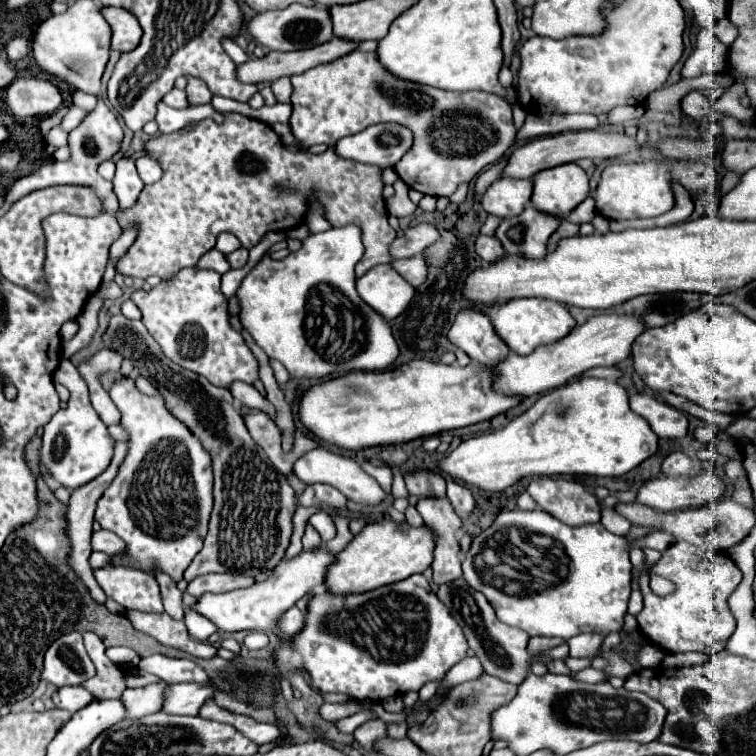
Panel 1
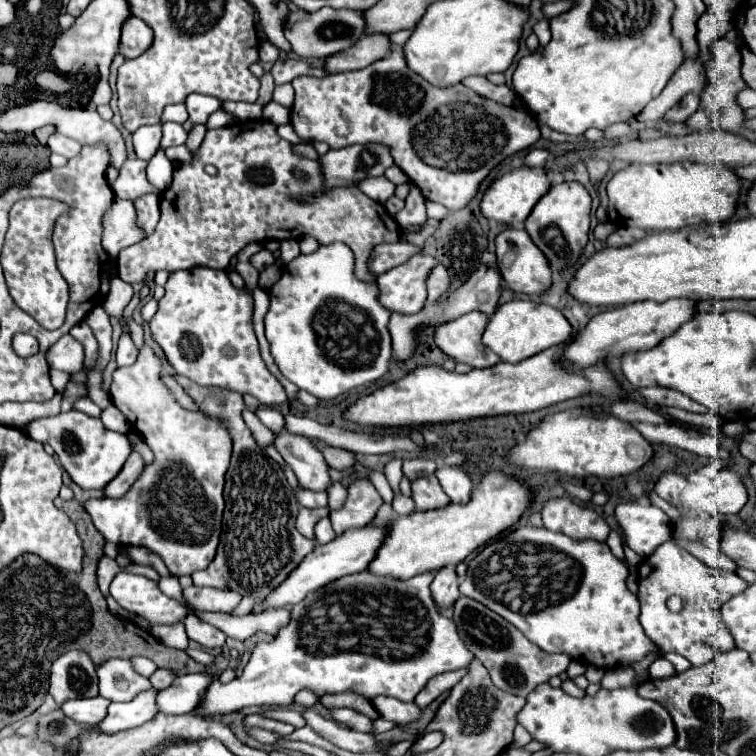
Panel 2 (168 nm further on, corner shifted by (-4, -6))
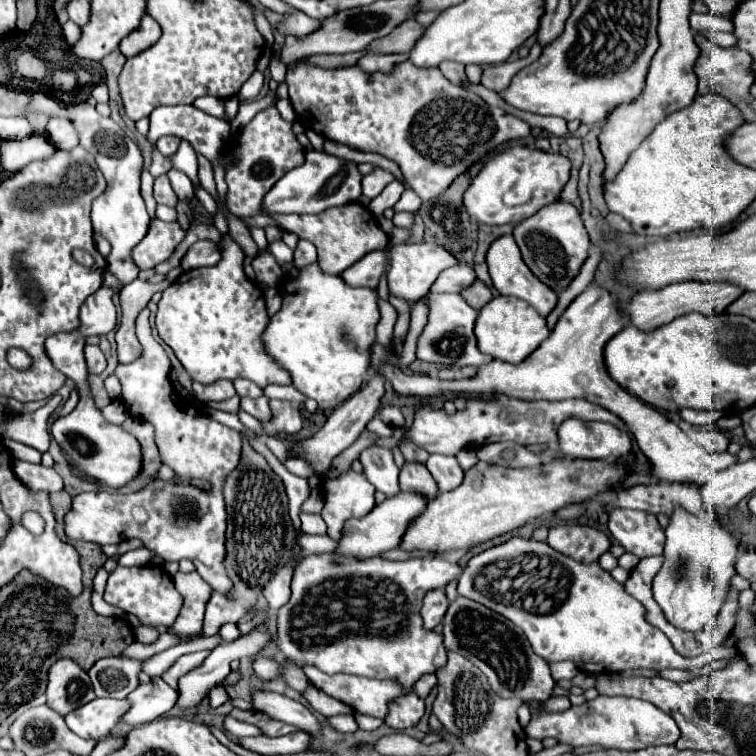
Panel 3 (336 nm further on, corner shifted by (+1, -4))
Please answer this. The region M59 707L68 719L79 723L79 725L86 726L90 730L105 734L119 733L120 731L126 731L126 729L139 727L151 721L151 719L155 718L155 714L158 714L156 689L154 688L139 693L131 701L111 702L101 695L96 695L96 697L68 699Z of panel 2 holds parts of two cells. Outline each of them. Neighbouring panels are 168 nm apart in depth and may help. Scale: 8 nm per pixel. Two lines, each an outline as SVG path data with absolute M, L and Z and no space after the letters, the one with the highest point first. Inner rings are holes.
M151 688L131 701L110 703L107 716L90 730L105 734L119 733L148 723L155 718L155 714L158 714L156 689Z
M96 695L96 697L68 699L59 707L68 719L90 728L102 722L107 716L110 703L112 702L104 699L103 696Z

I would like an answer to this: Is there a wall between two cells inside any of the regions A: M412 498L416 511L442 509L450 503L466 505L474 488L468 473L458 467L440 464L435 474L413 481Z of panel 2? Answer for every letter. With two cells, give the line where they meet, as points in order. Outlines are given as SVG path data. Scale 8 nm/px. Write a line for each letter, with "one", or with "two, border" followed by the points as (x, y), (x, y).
A: two, border (435, 474), (435, 478), (451, 502)

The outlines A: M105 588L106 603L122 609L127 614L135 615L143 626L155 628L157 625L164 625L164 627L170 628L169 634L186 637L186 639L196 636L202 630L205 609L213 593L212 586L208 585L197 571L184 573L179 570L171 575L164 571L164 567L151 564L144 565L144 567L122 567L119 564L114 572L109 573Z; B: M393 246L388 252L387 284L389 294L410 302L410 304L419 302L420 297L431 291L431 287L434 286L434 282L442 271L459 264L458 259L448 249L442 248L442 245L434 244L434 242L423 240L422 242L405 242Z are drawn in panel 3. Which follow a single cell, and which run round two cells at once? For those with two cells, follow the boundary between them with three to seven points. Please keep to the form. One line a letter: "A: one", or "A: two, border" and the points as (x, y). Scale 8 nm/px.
A: two, border (172, 575), (174, 587), (182, 596), (182, 605), (169, 627)
B: one

